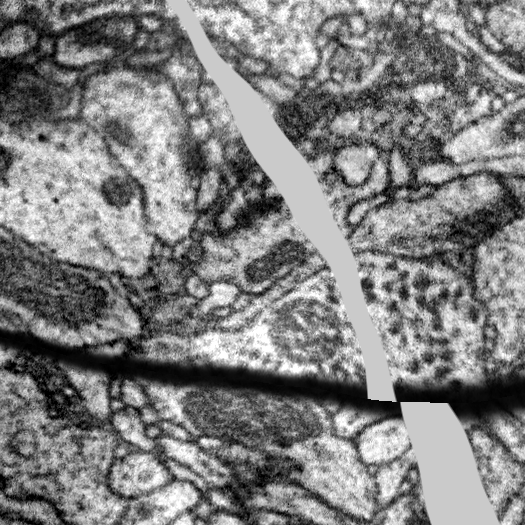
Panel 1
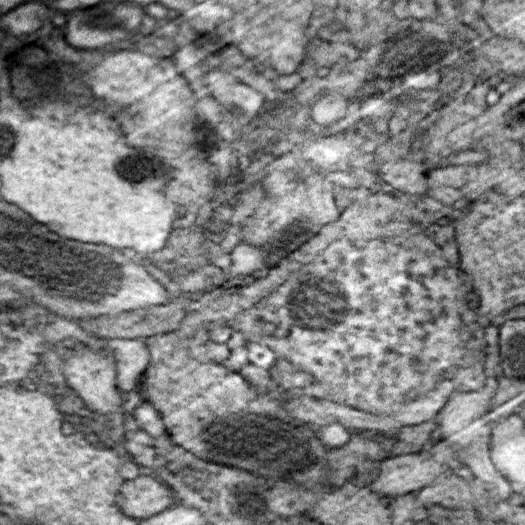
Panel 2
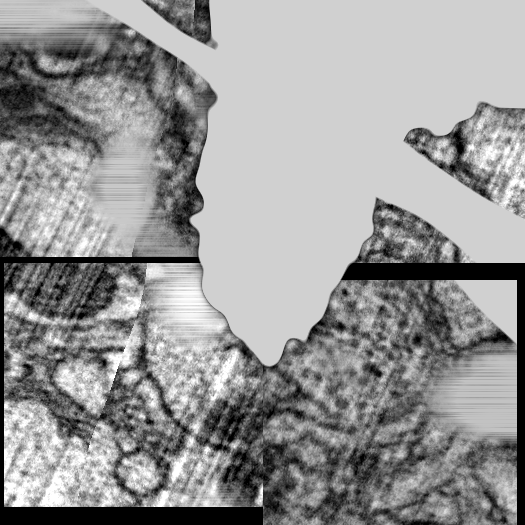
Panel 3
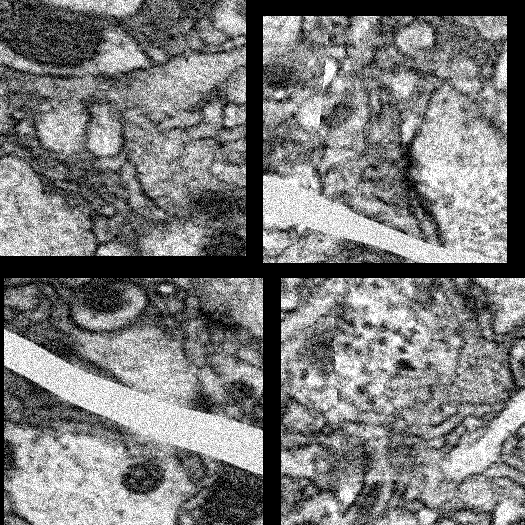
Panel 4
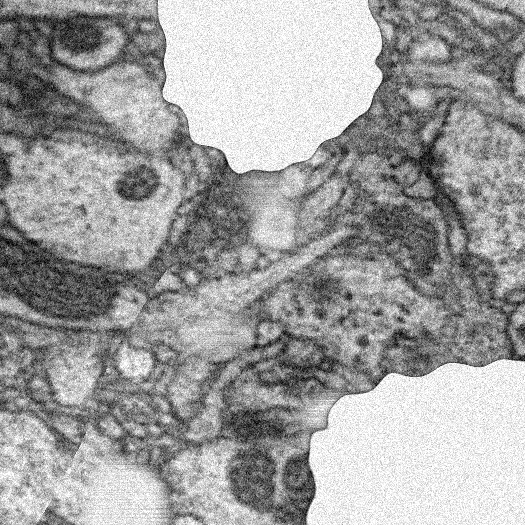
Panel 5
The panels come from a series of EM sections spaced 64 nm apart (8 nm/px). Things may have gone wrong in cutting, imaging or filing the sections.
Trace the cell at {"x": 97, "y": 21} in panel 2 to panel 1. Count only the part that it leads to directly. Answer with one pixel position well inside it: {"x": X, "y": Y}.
{"x": 99, "y": 41}

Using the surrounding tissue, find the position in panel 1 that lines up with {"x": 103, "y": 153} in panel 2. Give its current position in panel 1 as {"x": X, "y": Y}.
{"x": 93, "y": 174}

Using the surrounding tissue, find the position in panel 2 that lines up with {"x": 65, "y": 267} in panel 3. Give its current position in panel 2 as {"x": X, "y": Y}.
{"x": 74, "y": 256}

